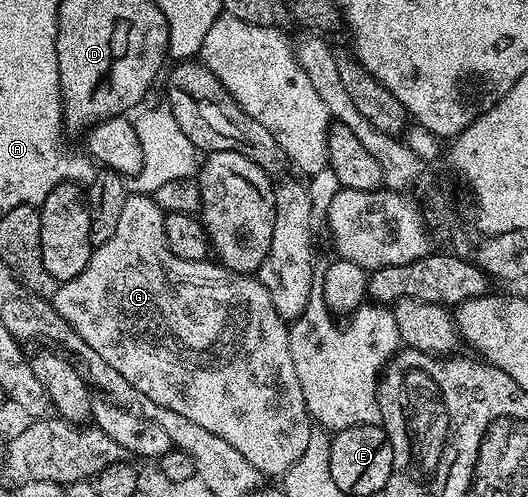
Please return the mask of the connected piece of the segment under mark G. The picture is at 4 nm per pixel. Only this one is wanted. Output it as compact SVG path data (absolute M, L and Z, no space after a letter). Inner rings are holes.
M130 193L123 204L119 224L115 224L115 232L111 232L111 240L94 249L87 268L83 268L79 276L58 285L51 299L52 304L59 316L63 316L63 320L67 320L67 324L71 324L71 328L75 328L75 332L79 332L79 336L83 336L83 340L87 340L87 344L91 344L91 348L95 348L95 352L99 352L99 356L103 356L103 360L107 360L107 364L111 364L111 368L115 368L115 372L123 376L123 380L127 380L127 384L143 392L147 400L155 400L155 404L169 408L171 412L179 412L179 416L187 416L187 420L207 428L207 432L215 432L215 436L227 440L227 444L231 444L235 452L241 453L247 459L247 464L255 464L262 476L284 476L303 456L311 437L311 419L303 400L303 388L299 388L299 376L295 376L295 364L291 364L289 326L286 319L281 318L279 312L275 312L275 304L271 304L271 292L263 288L260 278L251 274L239 274L236 270L228 270L226 266L209 260L179 260L179 256L175 256L175 252L171 252L167 244L165 215L165 211L159 208L159 204L155 204L150 195Z

